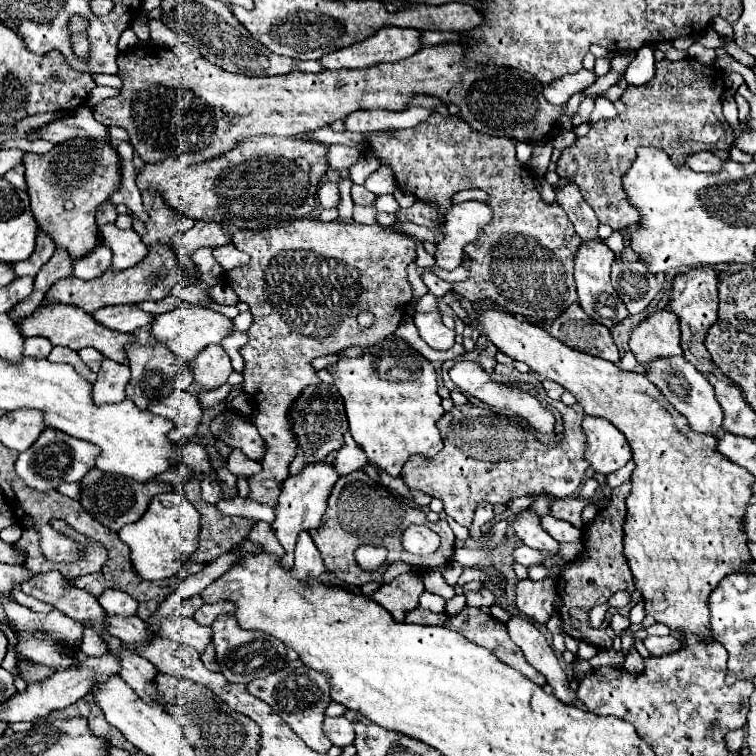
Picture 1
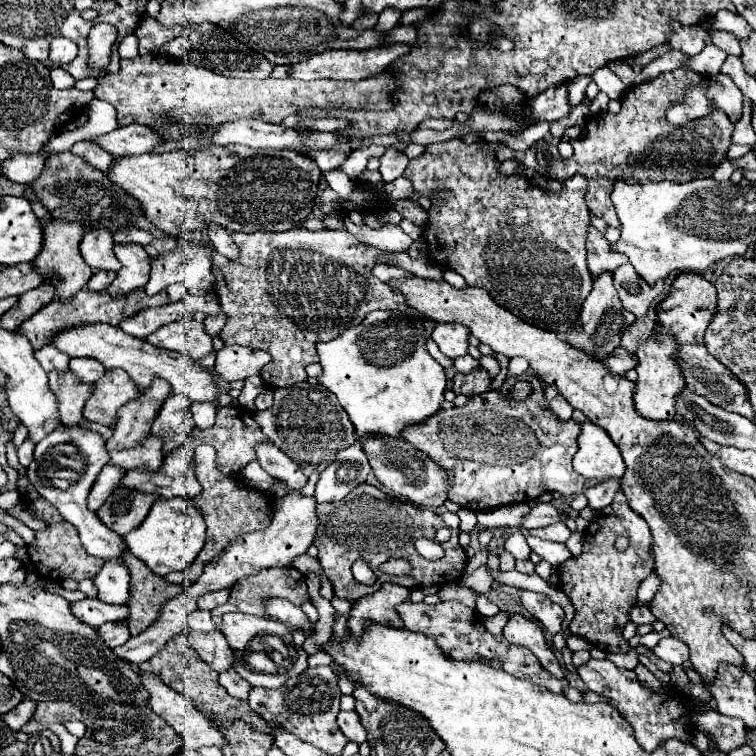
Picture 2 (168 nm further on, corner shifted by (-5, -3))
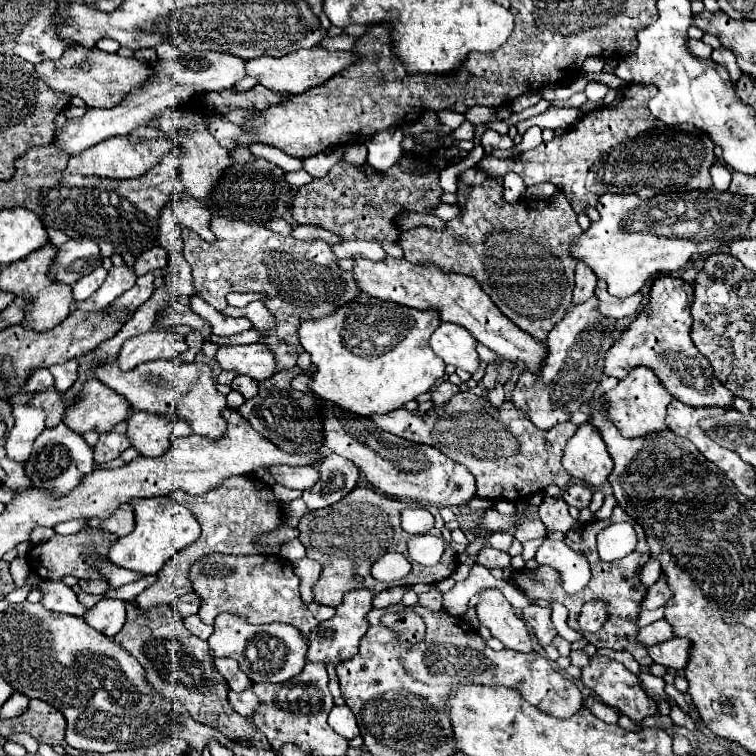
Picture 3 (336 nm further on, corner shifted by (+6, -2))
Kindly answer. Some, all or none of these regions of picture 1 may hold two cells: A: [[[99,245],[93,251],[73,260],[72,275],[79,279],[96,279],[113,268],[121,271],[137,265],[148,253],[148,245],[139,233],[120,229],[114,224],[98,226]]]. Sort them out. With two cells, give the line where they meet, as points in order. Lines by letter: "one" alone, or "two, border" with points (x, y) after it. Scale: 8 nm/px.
A: two, border (100, 242), (112, 252), (111, 266)

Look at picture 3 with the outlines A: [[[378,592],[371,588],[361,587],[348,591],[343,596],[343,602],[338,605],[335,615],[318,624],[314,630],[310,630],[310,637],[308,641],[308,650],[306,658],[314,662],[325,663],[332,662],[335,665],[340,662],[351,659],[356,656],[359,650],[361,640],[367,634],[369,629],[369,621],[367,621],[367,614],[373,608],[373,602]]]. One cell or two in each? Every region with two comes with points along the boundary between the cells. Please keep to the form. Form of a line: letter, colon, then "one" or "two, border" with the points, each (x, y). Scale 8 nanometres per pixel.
A: one

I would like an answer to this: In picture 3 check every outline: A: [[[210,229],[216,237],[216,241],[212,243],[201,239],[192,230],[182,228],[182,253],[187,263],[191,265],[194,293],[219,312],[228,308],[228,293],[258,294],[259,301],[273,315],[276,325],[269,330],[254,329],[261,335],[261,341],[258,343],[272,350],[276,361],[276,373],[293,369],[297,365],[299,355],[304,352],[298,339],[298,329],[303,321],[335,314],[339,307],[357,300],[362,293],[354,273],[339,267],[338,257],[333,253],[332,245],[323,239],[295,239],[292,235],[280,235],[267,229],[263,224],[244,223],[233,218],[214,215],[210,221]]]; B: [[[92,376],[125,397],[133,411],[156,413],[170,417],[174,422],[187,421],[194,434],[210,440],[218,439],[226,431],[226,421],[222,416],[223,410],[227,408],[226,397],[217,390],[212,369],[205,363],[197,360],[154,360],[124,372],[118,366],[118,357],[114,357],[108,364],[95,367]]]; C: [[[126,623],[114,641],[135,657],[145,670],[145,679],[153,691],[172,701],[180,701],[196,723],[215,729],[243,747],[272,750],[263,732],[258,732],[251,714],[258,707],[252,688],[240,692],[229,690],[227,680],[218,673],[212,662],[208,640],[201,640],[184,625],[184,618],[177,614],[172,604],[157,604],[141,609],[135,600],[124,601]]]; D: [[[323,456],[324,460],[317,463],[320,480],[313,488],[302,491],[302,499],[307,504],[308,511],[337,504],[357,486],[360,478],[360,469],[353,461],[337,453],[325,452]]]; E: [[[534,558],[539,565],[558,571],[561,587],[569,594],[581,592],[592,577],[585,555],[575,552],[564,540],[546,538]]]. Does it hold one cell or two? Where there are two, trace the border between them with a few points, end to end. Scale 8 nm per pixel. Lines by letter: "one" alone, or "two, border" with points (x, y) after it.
A: one
B: one
C: two, border (228, 689), (228, 702), (240, 714), (250, 716)
D: one
E: one

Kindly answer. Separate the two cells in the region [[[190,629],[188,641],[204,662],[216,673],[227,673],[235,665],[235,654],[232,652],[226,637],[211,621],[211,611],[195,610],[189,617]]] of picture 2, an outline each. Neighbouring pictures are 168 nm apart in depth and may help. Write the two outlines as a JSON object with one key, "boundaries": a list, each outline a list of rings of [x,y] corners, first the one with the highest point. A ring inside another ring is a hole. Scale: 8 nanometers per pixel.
{"boundaries":[[[[195,610],[189,617],[190,628],[197,629],[199,631],[211,631],[217,630],[216,625],[213,625],[211,621],[211,611],[207,610]]],[[[190,628],[188,641],[204,662],[216,673],[227,673],[235,665],[235,654],[232,652],[226,637],[220,630],[199,631]]]]}

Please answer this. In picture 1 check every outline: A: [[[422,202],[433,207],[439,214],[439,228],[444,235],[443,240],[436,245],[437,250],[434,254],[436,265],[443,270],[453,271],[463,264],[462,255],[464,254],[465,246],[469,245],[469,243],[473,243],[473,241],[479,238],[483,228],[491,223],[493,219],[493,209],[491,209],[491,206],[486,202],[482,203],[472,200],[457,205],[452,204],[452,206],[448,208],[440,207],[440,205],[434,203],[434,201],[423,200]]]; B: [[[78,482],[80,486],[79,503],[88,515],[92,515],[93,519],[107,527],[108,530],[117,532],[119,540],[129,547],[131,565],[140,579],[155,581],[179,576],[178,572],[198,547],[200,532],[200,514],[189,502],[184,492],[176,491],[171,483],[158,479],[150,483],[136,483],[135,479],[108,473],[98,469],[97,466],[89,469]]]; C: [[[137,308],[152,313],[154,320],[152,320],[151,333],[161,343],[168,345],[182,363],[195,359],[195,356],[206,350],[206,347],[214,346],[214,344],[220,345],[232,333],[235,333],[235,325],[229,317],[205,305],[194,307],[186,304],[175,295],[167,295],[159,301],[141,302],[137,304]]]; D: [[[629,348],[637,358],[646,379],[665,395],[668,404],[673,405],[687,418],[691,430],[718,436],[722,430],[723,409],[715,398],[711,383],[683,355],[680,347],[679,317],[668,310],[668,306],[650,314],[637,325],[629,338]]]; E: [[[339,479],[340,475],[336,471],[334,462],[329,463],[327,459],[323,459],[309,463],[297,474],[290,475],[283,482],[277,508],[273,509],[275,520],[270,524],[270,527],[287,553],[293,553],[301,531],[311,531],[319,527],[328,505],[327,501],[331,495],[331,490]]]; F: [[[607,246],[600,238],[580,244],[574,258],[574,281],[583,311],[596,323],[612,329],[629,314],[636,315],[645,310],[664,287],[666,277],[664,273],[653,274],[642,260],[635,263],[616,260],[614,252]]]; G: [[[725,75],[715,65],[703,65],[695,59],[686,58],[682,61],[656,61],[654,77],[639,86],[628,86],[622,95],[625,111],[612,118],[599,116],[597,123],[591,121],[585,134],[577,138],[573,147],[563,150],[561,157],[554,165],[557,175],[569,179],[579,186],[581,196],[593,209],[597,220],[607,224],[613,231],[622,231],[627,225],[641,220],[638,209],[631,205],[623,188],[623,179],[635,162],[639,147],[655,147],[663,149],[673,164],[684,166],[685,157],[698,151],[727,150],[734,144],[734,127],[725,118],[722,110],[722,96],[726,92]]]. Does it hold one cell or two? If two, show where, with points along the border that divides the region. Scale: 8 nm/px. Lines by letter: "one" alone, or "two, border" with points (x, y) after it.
A: one
B: two, border (174, 490), (158, 494), (148, 504), (145, 513), (140, 518), (124, 525), (117, 532)
C: two, border (184, 303), (169, 310), (154, 316)
D: two, border (682, 354), (657, 356), (643, 369)
E: one
F: two, border (616, 260), (611, 265), (609, 280), (629, 313)
G: one

